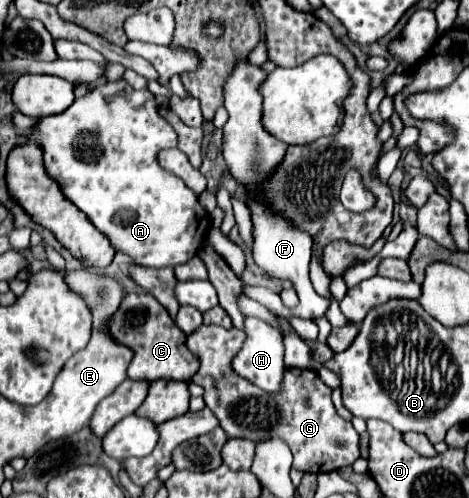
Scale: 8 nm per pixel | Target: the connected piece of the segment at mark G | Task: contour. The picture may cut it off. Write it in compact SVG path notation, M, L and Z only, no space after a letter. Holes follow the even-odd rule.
M200 326L194 334L186 338L188 350L200 360L198 372L208 372L212 380L204 384L204 402L216 414L228 438L248 438L256 444L268 438L282 438L294 454L292 468L314 474L340 470L360 458L358 432L352 428L350 422L336 414L334 404L330 400L332 390L318 378L316 372L288 368L284 372L284 386L280 388L280 394L266 394L248 380L234 376L230 368L232 354L238 354L242 344L244 344L242 330L222 326ZM336 440L342 440L344 444L336 446Z

